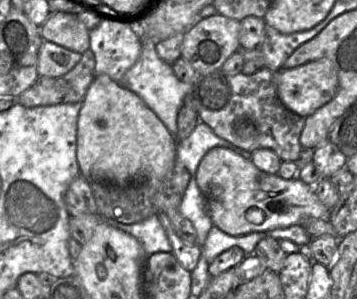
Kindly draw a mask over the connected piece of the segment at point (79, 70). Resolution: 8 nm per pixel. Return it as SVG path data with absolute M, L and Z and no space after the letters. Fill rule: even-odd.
M88 49L82 53L81 60L65 75L61 77L38 77L36 82L22 92L16 99L24 107L49 106L64 103L82 102L95 77L95 55Z

